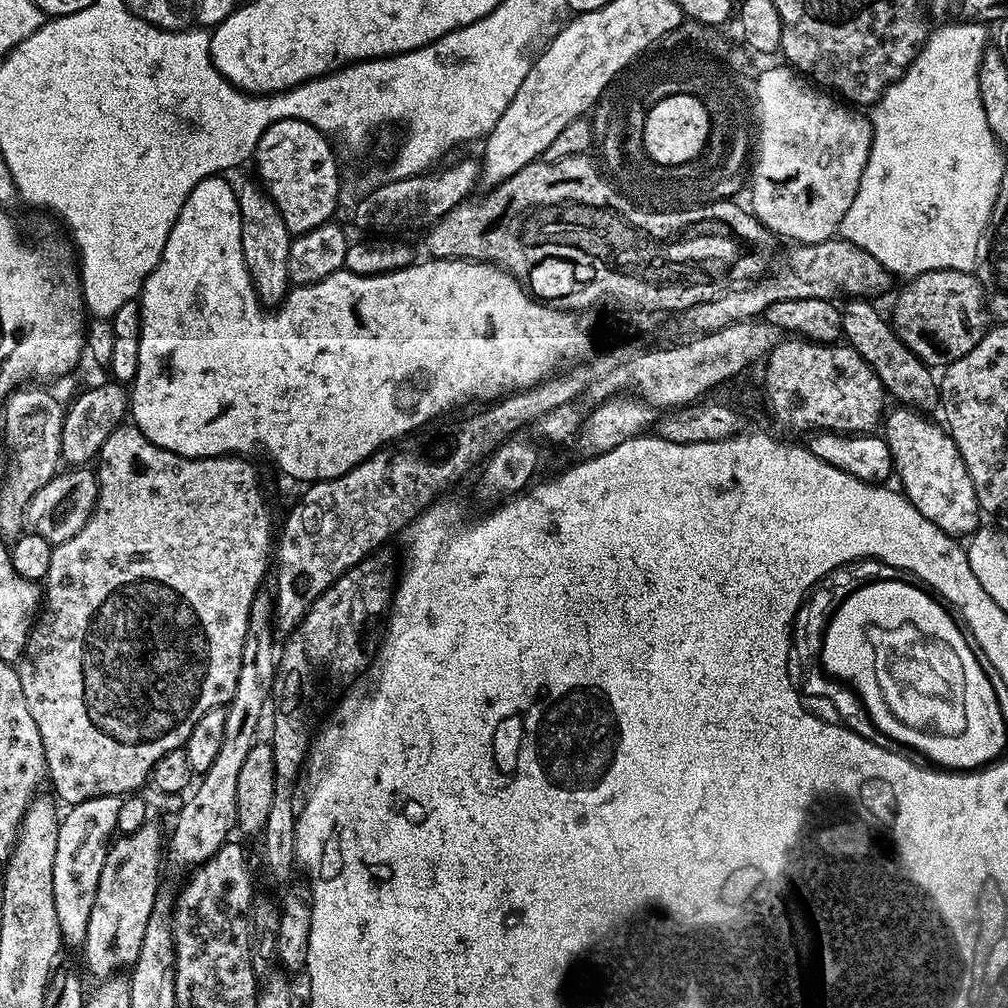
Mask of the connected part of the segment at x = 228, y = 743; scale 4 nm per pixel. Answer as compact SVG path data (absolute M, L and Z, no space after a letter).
M266 592L257 593L251 603L248 615L248 634L242 650L242 666L238 670L238 682L232 695L232 701L224 708L226 726L222 729L222 744L210 770L199 777L200 785L191 789L192 797L180 808L176 816L176 825L166 844L167 859L172 859L176 868L195 870L208 861L224 844L229 843L231 832L236 825L235 790L242 762L254 745L258 743L256 727L264 716L264 707L268 704L270 693L277 676L277 657L272 656L272 628L274 632L274 600Z

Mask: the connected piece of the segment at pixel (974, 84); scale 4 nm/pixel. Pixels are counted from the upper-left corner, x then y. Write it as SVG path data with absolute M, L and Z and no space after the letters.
M944 22L936 27L929 31L928 41L920 47L920 53L916 55L908 70L902 74L902 78L894 81L871 109L870 158L866 162L866 170L862 170L862 182L858 186L858 194L854 194L855 201L850 202L850 210L846 210L846 218L842 218L840 223L839 235L849 240L854 246L861 248L866 255L873 256L880 263L880 267L885 268L893 277L911 278L934 270L972 272L977 267L978 257L982 252L982 241L989 231L992 211L1000 193L1000 183L1006 174L1005 149L994 138L986 122L986 110L982 110L982 94L978 92L978 70L984 52L990 46L990 32L988 36L987 30L984 29L987 27L980 22Z

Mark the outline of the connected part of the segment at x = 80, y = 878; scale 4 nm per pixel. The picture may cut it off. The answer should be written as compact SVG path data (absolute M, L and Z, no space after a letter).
M104 795L71 805L59 821L58 842L54 856L52 889L54 905L65 945L81 947L86 938L86 927L97 893L98 880L105 865L111 840L115 835L118 812L123 797Z

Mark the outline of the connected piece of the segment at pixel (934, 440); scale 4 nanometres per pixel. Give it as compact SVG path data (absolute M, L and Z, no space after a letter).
M896 406L896 409L889 411L882 420L882 435L885 442L890 446L892 463L895 475L900 475L900 484L903 495L907 496L913 509L922 514L922 518L930 518L938 530L953 538L971 537L972 533L982 524L982 513L980 503L974 490L974 482L966 470L966 462L962 462L962 454L954 442L954 438L948 433L943 423L935 424L932 418L925 413L918 412L914 408Z

